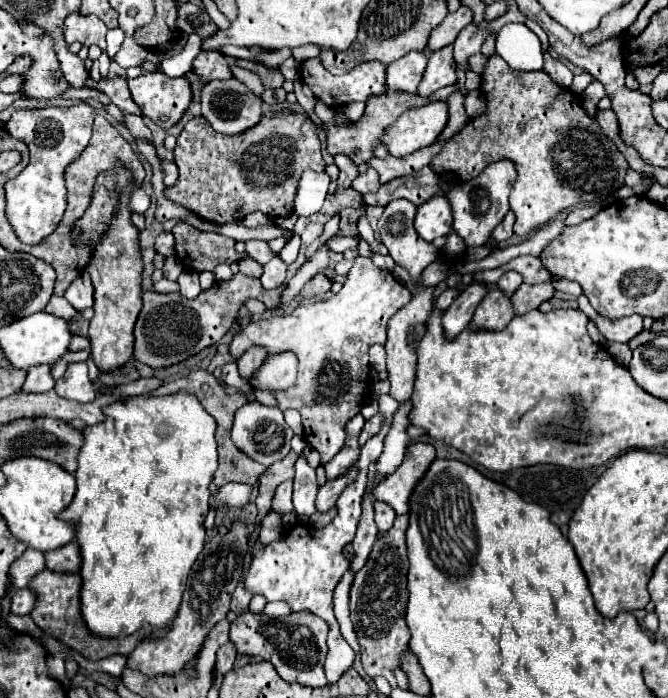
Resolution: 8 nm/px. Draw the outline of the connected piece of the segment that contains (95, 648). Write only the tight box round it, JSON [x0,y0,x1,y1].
[28,568,144,662]

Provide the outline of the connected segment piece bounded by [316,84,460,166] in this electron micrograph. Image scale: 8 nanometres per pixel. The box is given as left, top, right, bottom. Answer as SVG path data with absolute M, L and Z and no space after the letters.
M454 84L454 86L446 86L446 88L438 90L436 94L428 96L428 98L420 98L420 96L416 96L416 94L404 94L404 92L396 92L396 94L390 94L390 92L388 92L386 96L380 96L380 100L374 100L374 98L368 100L368 104L366 104L366 114L364 114L356 124L346 124L346 126L336 126L336 124L334 124L334 112L332 112L326 104L316 102L316 114L318 114L320 120L326 124L328 152L330 152L332 156L338 154L338 152L344 152L346 156L350 156L350 160L352 160L356 166L366 164L366 162L372 158L374 146L380 144L380 138L382 138L384 130L386 130L388 126L392 126L402 112L406 112L406 110L410 110L410 108L426 106L426 104L436 102L436 100L446 100L446 98L448 98L452 92L456 92L456 90L460 90L456 84Z

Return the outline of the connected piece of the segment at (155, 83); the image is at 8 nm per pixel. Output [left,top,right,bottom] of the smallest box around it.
[128,70,192,128]

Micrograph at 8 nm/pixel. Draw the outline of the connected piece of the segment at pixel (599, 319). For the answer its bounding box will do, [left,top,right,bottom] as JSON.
[578,294,644,344]

